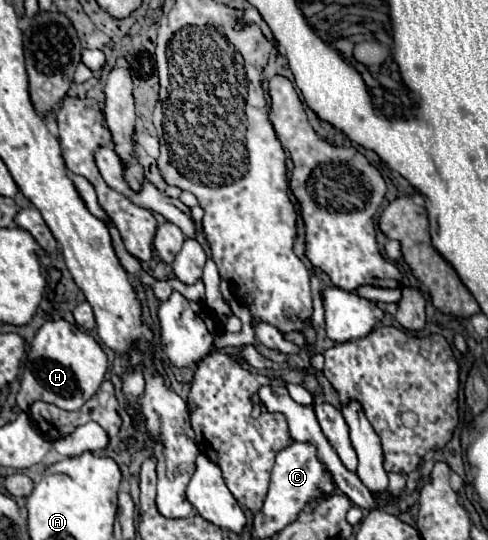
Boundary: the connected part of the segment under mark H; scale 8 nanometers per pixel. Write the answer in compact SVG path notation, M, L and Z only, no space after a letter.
M65 319L47 321L35 333L27 361L21 363L21 389L17 393L17 405L27 411L33 401L47 401L69 411L81 409L103 383L105 371L107 355L89 333L75 329Z

